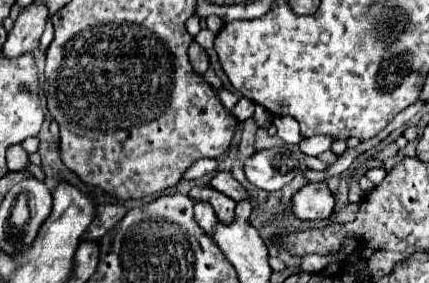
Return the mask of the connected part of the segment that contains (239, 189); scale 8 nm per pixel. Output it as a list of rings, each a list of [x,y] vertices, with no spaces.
[[[217,172],[209,186],[213,186],[215,190],[227,194],[227,196],[233,198],[235,202],[241,202],[241,200],[253,200],[253,198],[249,196],[249,192],[247,192],[247,190],[245,190],[245,188],[229,174],[229,172]]]

